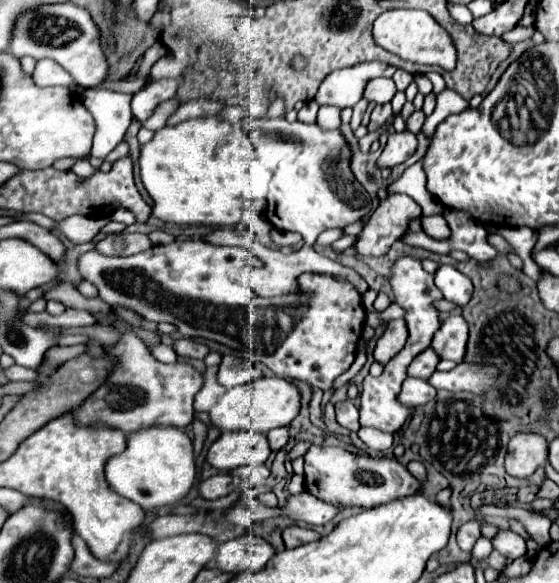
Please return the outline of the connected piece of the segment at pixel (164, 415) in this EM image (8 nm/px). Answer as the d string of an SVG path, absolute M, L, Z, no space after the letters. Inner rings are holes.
M120 324L120 340L108 350L116 358L112 376L74 412L74 424L84 428L116 428L124 434L132 434L148 426L188 426L194 420L194 396L202 388L204 380L188 364L162 364L158 362L146 344L134 334L128 324Z

